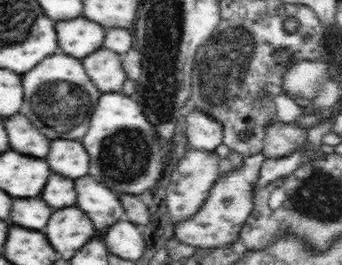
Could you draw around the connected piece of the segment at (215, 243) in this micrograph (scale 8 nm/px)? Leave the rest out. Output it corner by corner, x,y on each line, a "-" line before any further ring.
263,152
254,153
244,158
240,168
234,168
226,174
219,174
217,184
208,199
204,200
203,206
192,218
176,224
174,236
184,244
206,249
229,247
238,242
241,226
251,213
252,203
254,203
254,196
256,196
254,190
256,190
259,170
266,159

